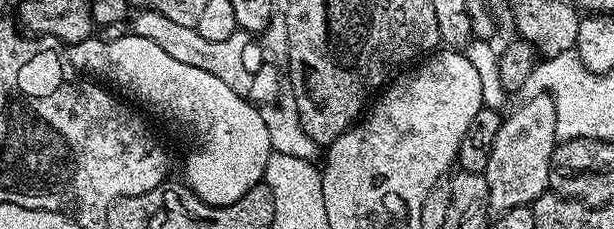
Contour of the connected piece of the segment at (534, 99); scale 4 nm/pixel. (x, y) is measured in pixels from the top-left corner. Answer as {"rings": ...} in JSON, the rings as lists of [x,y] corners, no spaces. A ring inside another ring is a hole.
{"rings":[[[532,94],[526,103],[503,117],[500,132],[492,144],[485,175],[488,180],[488,200],[494,212],[530,206],[547,193],[550,184],[550,161],[558,133],[556,132],[556,104],[549,94]]]}

